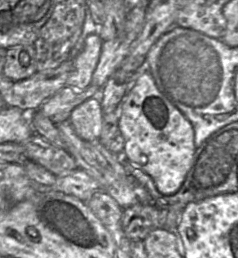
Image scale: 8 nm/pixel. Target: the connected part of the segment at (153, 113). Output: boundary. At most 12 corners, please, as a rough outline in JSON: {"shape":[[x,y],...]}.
{"shape":[[135,73],[121,104],[124,158],[175,194],[197,149],[192,124]]}

